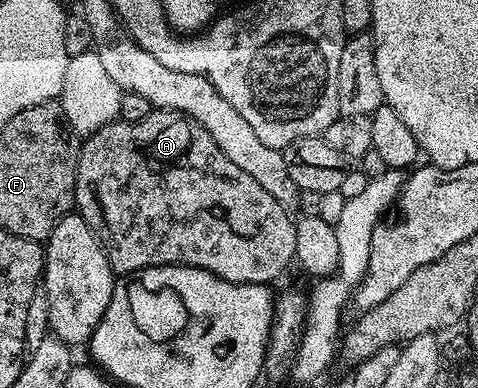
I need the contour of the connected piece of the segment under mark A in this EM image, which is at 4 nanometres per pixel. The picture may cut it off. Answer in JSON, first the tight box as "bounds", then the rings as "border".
{"bounds":[75,110,297,285],"border":[[[153,110],[141,121],[129,121],[124,118],[116,122],[105,124],[97,132],[93,132],[84,137],[77,154],[77,199],[75,201],[76,211],[85,219],[87,226],[96,234],[97,241],[105,247],[105,253],[109,259],[109,265],[114,273],[124,274],[143,270],[151,266],[163,266],[164,264],[186,264],[192,268],[202,268],[227,282],[236,284],[267,284],[272,285],[276,276],[281,276],[285,272],[285,267],[295,260],[295,238],[297,237],[297,225],[290,209],[284,208],[251,174],[239,170],[219,146],[215,146],[215,138],[199,126],[190,116],[184,116],[182,112],[167,112],[164,110]]]}

